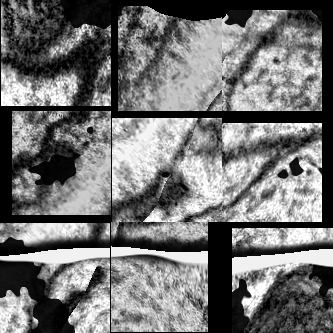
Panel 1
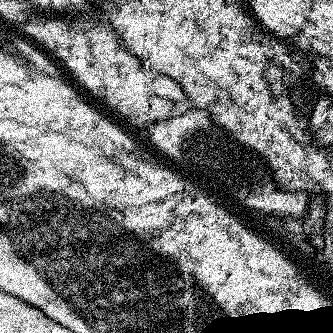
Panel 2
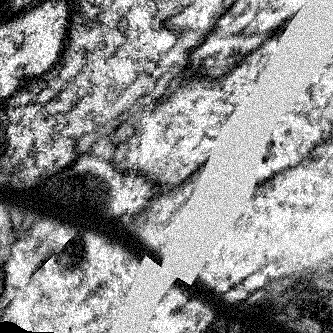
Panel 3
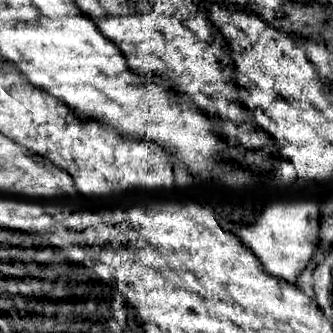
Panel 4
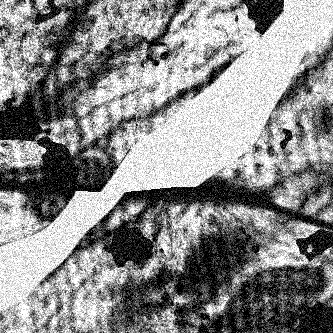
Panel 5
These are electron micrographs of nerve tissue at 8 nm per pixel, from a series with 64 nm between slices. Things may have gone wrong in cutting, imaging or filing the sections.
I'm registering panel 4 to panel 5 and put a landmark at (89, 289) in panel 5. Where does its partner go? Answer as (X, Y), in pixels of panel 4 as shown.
(203, 256)

